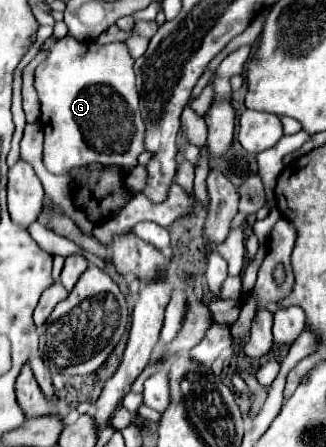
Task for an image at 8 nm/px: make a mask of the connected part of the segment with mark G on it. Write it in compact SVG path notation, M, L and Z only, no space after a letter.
M49 36L41 50L47 52L47 58L35 70L35 90L39 90L41 102L41 128L45 132L45 152L43 162L49 172L63 174L75 166L83 164L115 164L121 168L137 166L139 154L143 148L143 120L139 116L139 94L135 88L135 72L133 58L123 42L113 44L97 44L95 40L79 42L73 36L55 38Z

